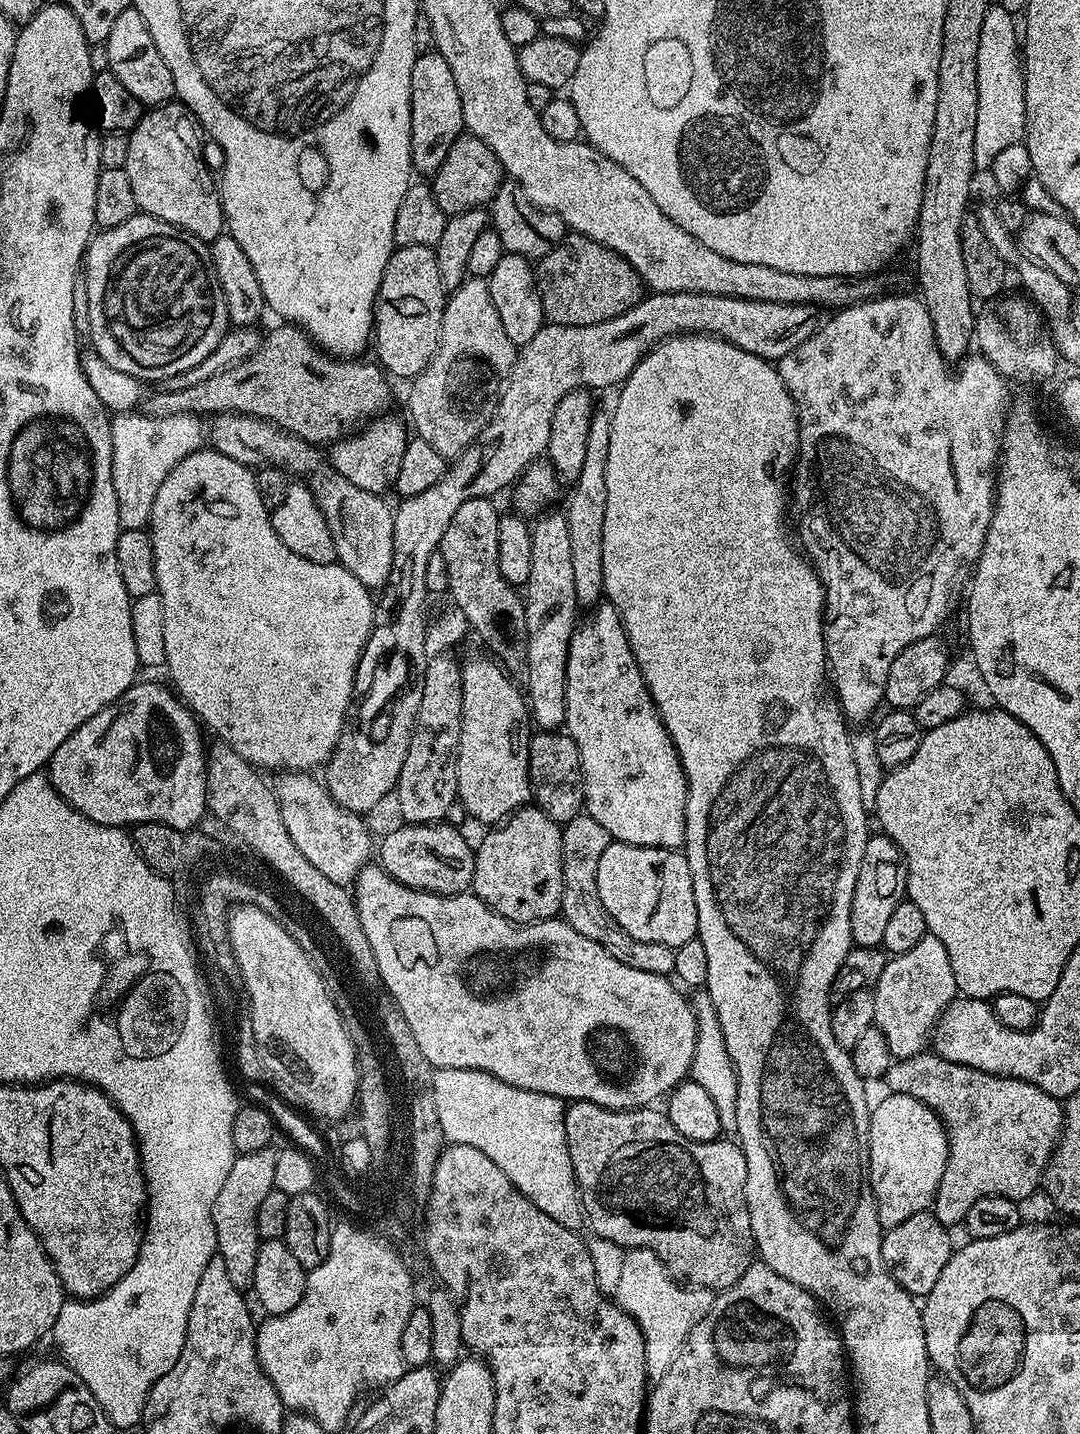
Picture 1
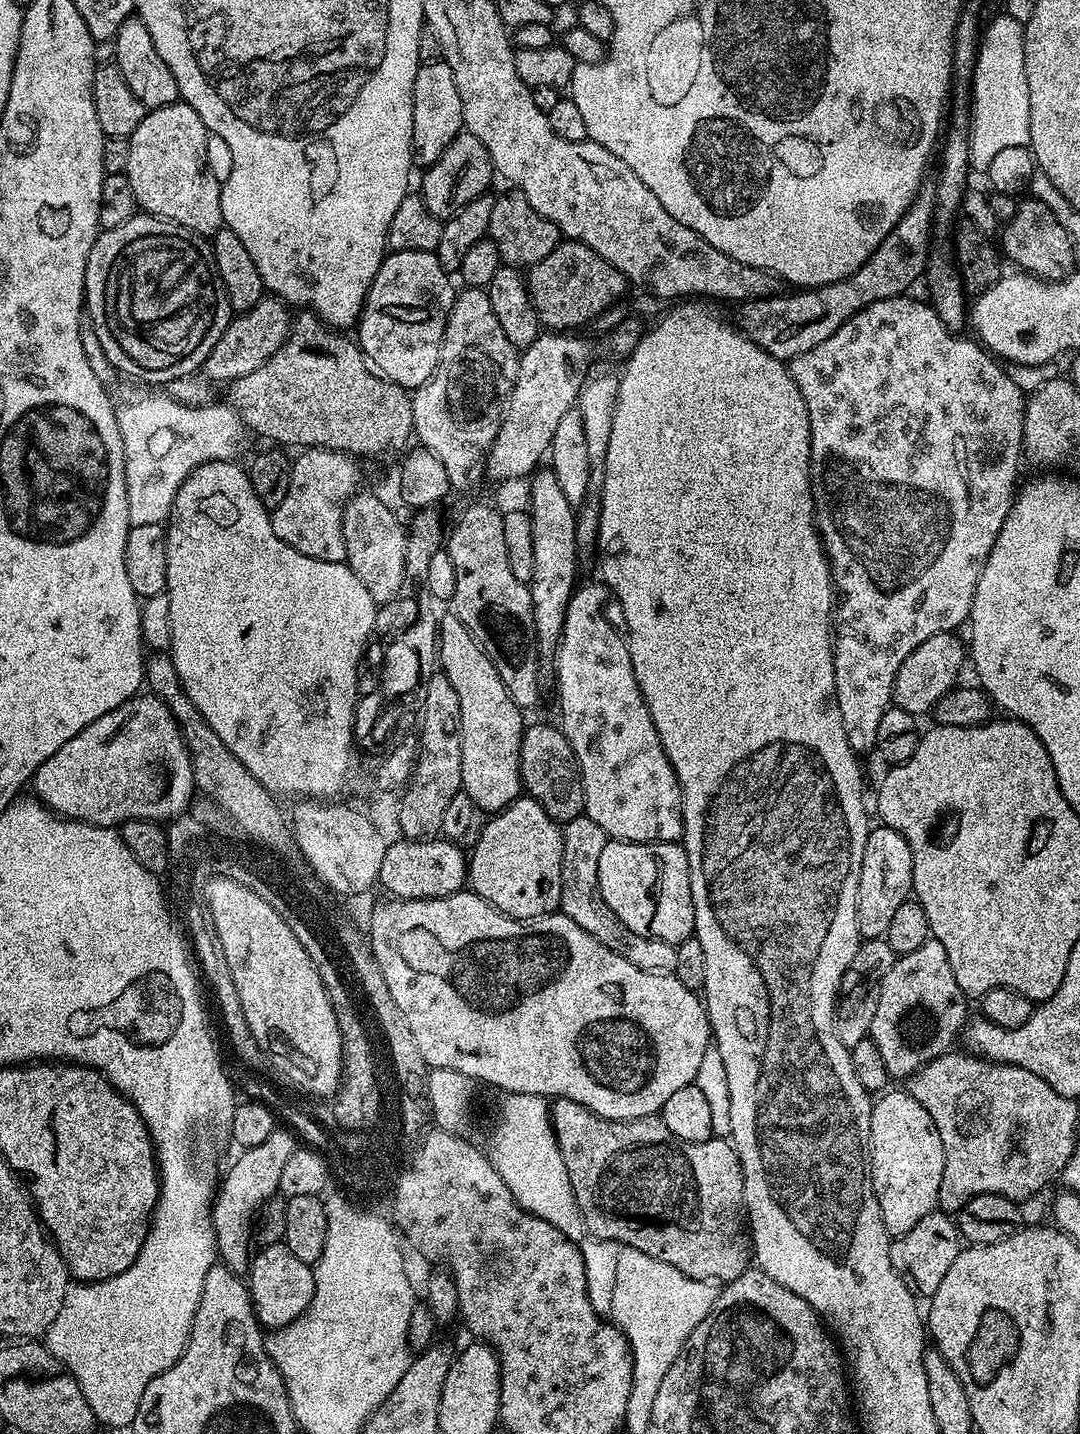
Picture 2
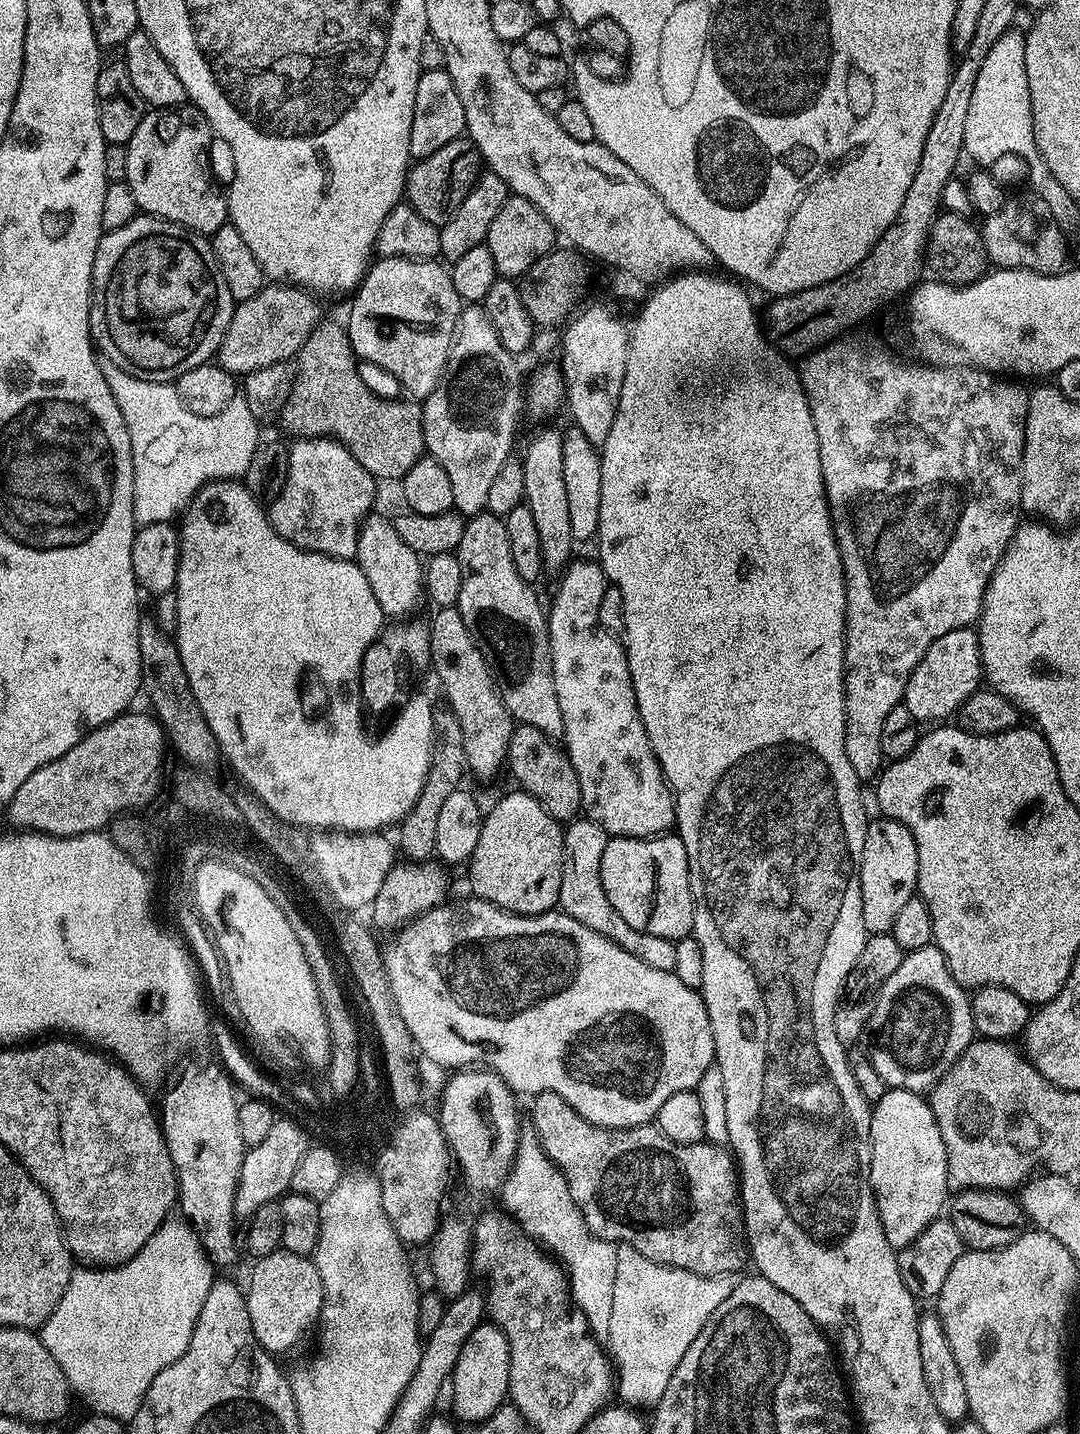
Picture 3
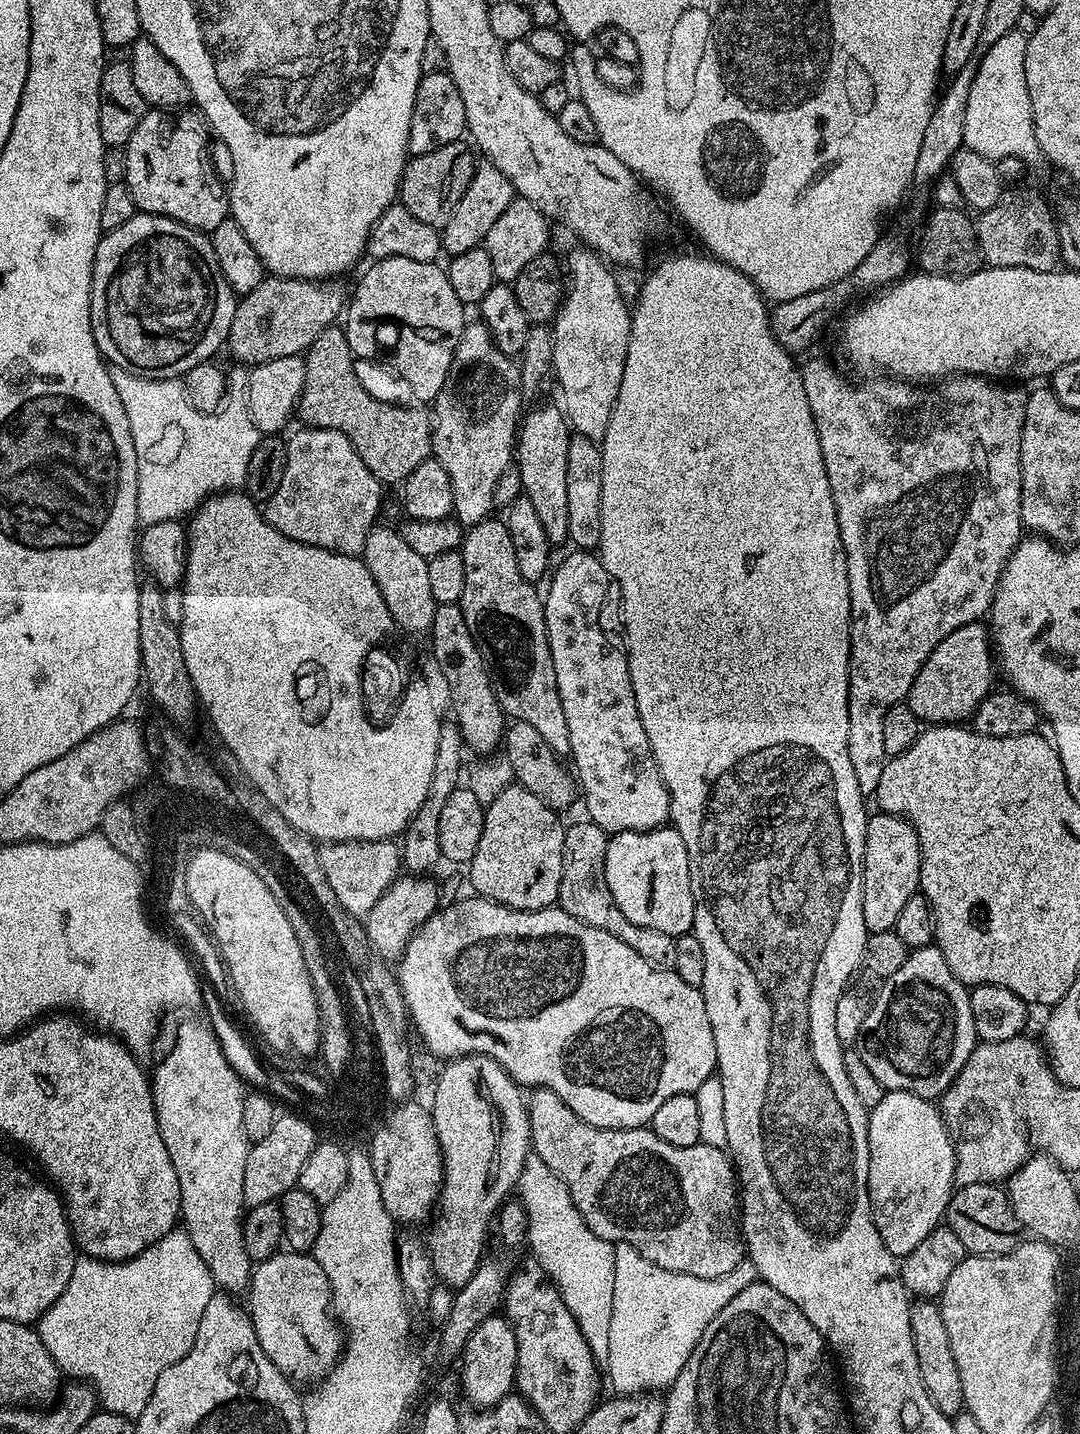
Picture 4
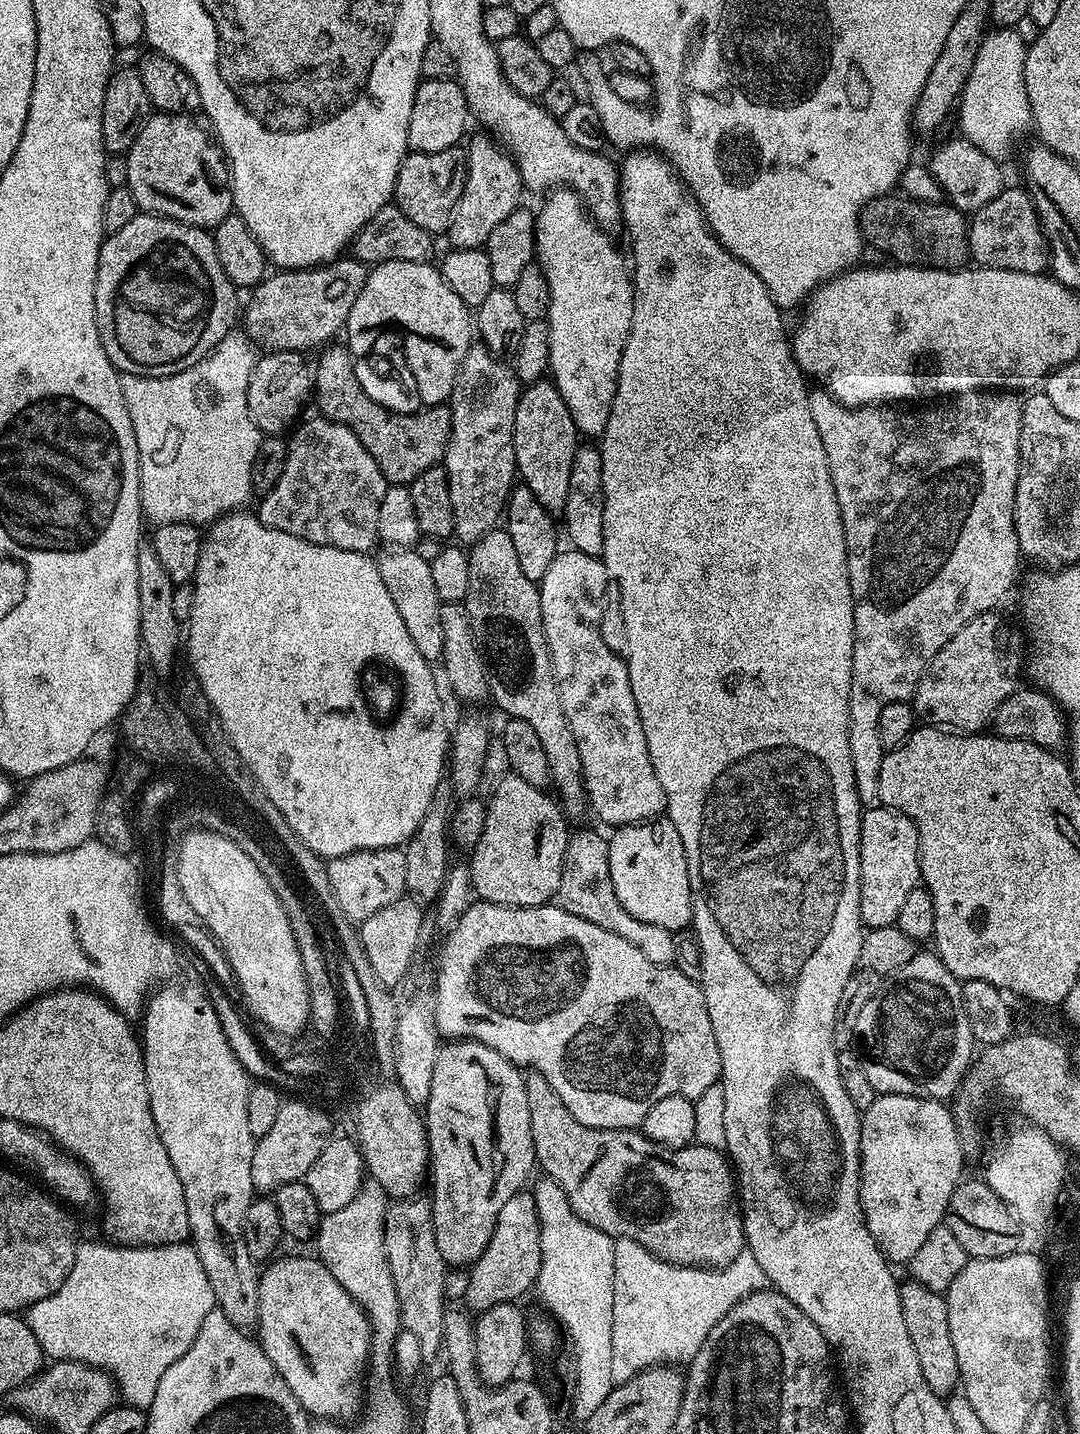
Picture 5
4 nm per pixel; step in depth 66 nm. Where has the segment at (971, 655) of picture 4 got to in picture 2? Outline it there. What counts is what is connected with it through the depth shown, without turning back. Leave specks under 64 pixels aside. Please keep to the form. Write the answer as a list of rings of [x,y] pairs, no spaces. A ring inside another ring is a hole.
[[[955,631],[939,632],[934,638],[926,638],[902,666],[898,666],[898,674],[894,678],[892,698],[895,707],[906,710],[917,718],[923,717],[923,712],[931,713],[935,709],[938,698],[949,690],[957,687],[960,667],[966,664],[966,644],[956,637]]]

